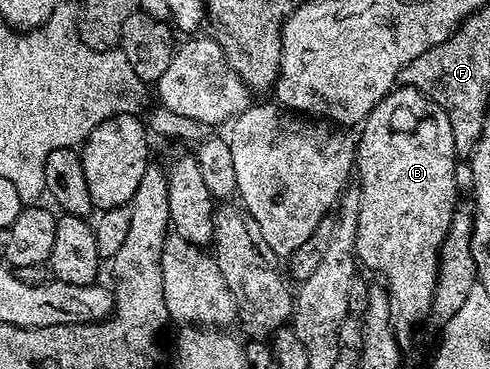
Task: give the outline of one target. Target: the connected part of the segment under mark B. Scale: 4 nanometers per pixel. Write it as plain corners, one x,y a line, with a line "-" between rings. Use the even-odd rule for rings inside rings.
401,85
399,88
391,90
384,99
368,113
368,117
365,118
362,123
362,129
364,129
364,131
361,132
360,138
358,134
358,141
356,142
356,160
354,163
354,170
358,178
360,174
360,183
358,183
358,189
360,191
360,211
358,212
358,232
356,233
356,257
359,265
363,267
363,269
365,266
368,270
377,270
377,272
384,277
382,286
388,293
396,338
401,347
408,348
408,345
412,342
412,329
414,329
424,317
427,319
429,315
431,315
436,277
438,276
438,268
440,267
442,240
450,228
454,207
457,205
455,202
456,161
458,161
458,155
456,153
456,145
454,144
454,132
450,128
450,120
446,116
446,112
433,98
428,97
427,94
423,94
421,90
416,90
414,87
406,85

